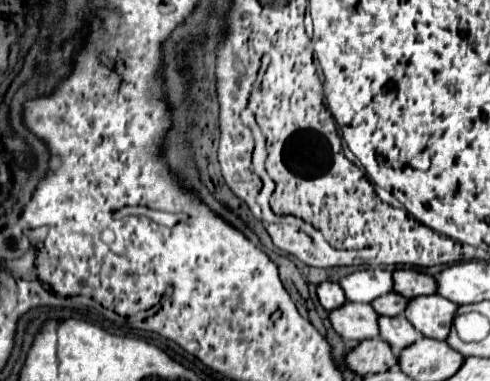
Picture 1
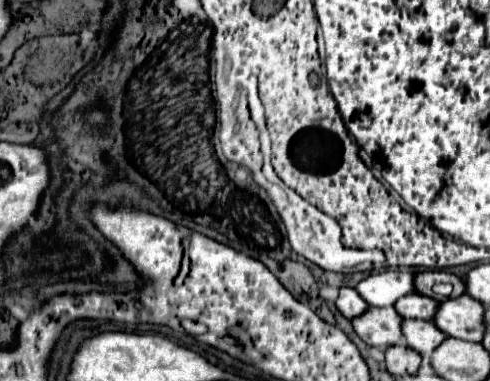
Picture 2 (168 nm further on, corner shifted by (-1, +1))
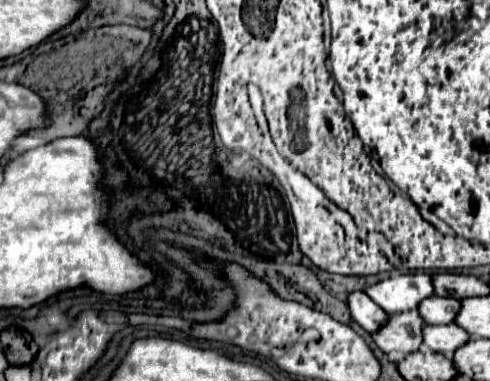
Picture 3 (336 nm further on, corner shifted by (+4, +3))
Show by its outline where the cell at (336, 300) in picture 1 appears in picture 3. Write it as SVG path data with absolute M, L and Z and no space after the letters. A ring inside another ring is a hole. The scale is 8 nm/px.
M352 292L348 298L348 306L352 320L358 322L366 332L376 332L388 320L388 314L376 302L372 302L366 292Z

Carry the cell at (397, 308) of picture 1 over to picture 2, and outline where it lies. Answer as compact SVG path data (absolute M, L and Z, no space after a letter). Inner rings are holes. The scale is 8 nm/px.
M411 292L403 298L399 298L395 302L395 310L399 316L403 318L419 318L419 320L431 320L433 312L435 312L435 300L423 296L423 294L417 294L417 292Z

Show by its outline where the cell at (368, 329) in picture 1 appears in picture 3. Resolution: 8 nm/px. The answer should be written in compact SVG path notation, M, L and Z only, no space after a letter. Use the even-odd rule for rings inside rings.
M418 310L412 312L402 312L396 316L390 316L390 322L378 330L378 334L372 334L374 342L378 348L386 354L390 352L402 352L402 354L412 354L420 350L424 342L424 320Z

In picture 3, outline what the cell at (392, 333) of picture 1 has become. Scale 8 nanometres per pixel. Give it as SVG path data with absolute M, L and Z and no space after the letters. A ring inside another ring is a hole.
M446 324L446 326L426 326L426 338L424 344L440 354L446 354L452 358L452 354L464 346L470 340L470 334L460 328L458 324Z

